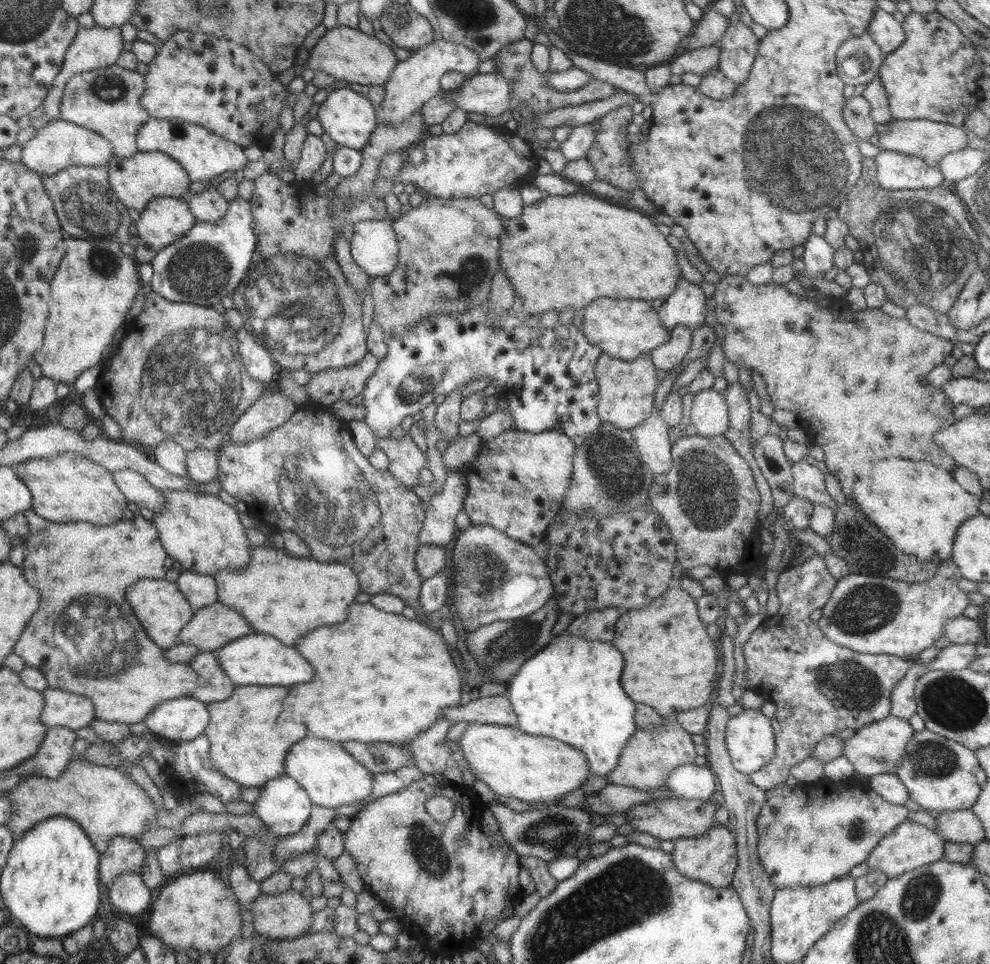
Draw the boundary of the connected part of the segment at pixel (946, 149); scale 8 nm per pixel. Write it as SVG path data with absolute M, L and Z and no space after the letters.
M895 120L891 122L888 133L878 133L878 148L881 151L898 152L907 156L924 159L928 166L938 165L945 155L966 149L968 147L968 136L962 127L936 122L933 120Z

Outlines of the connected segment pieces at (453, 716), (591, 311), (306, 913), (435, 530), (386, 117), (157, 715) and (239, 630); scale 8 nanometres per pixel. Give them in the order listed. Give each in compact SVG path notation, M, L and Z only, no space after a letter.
M486 696L467 704L444 708L442 714L454 722L508 725L517 728L517 714L507 696Z
M600 298L582 308L582 328L590 344L596 345L604 354L620 360L636 360L640 355L649 353L653 348L669 340L671 331L660 320L651 301L645 300L608 300Z
M292 888L280 895L262 894L248 906L255 933L270 939L298 939L306 934L312 920L312 913L316 911L311 907L311 903L304 899L302 892L298 893Z
M451 469L446 477L443 485L442 493L432 493L430 502L426 503L428 508L426 509L424 526L418 533L418 542L421 545L433 544L434 546L445 546L448 543L452 543L452 540L456 538L456 515L463 510L463 500L467 493L465 472Z
M438 39L426 47L419 48L405 55L396 66L392 76L383 84L384 100L376 106L377 126L380 124L400 124L420 111L423 104L436 97L441 88L441 80L447 72L461 72L466 76L478 73L480 63L478 52L464 44L456 44L452 40Z
M184 697L160 703L143 721L151 734L165 741L191 741L203 734L210 713L206 703Z
M216 602L194 612L191 622L179 636L179 644L188 644L202 652L218 652L233 640L252 634L252 626L234 608Z

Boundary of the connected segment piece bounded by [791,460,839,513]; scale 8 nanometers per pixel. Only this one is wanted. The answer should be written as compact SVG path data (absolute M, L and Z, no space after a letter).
M802 460L793 463L793 494L800 498L807 498L813 505L824 504L833 513L839 510L838 503L830 497L824 485L824 475L815 465Z

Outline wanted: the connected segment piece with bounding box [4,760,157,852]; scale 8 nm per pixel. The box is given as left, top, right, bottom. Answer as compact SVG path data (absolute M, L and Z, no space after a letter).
M88 761L71 762L56 780L41 776L26 777L9 791L7 798L13 807L11 817L4 825L14 840L42 820L67 816L82 825L83 831L100 852L106 852L110 840L117 836L134 838L144 830L147 822L156 824L157 809L150 795L130 779L129 773Z

